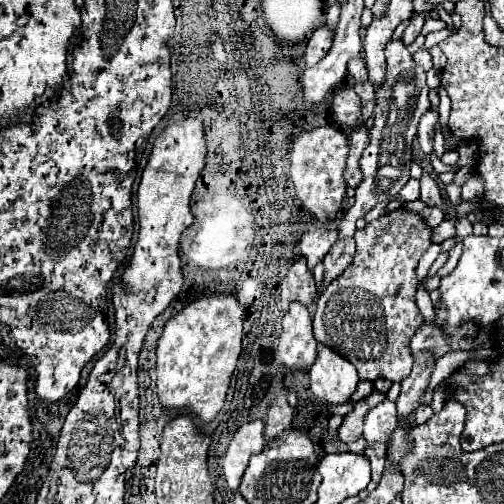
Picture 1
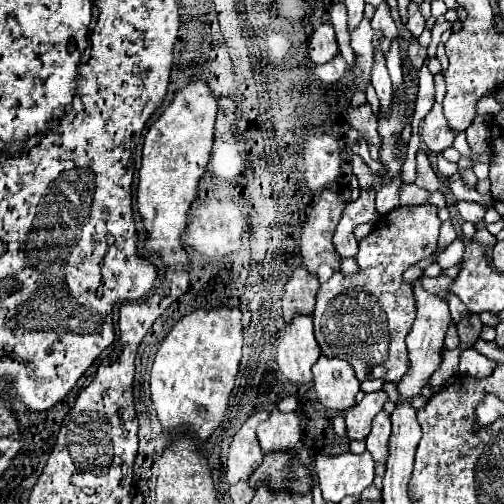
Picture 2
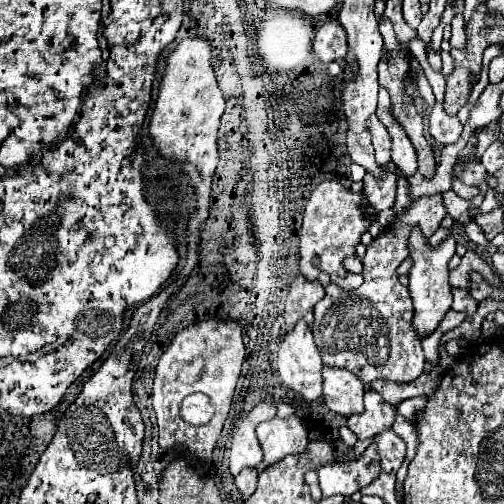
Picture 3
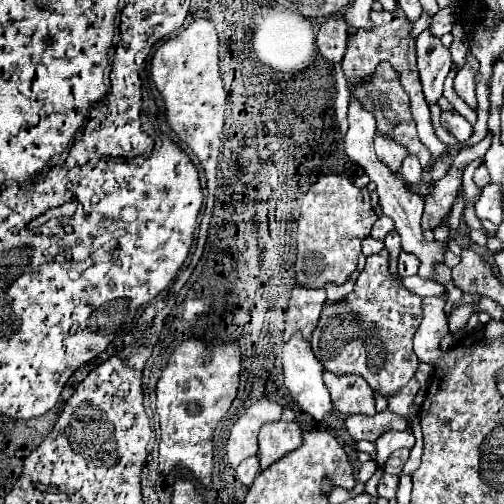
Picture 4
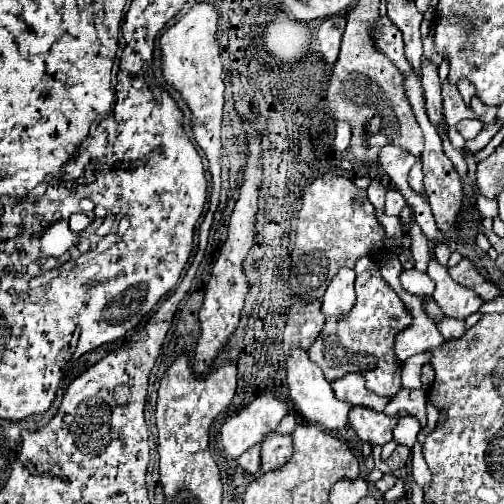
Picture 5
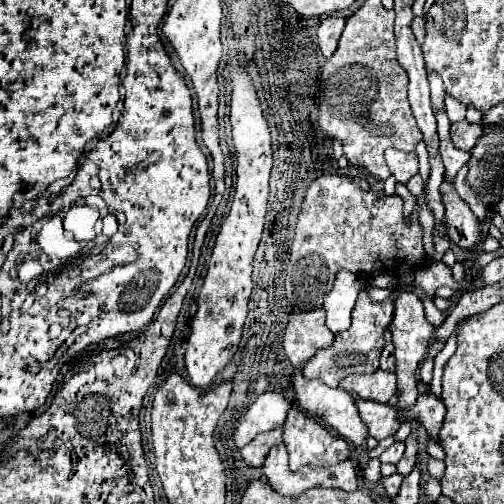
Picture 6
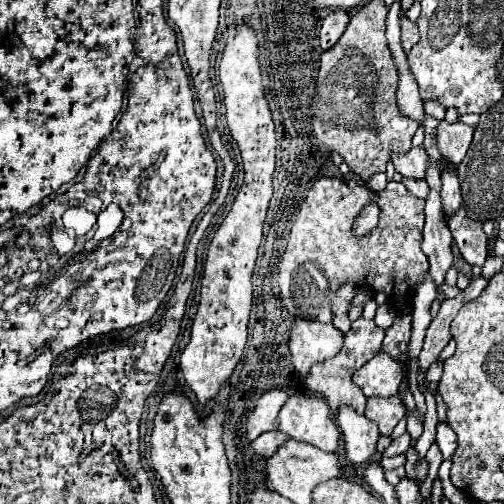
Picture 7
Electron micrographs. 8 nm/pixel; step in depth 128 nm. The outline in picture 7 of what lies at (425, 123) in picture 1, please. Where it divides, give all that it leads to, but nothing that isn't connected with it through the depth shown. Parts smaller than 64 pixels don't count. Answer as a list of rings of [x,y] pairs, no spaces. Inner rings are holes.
[[[442,120],[436,128],[436,146],[438,146],[442,158],[452,164],[460,164],[460,160],[464,158],[468,146],[472,142],[472,134],[474,134],[474,128],[466,126],[460,120],[452,122],[452,124]]]

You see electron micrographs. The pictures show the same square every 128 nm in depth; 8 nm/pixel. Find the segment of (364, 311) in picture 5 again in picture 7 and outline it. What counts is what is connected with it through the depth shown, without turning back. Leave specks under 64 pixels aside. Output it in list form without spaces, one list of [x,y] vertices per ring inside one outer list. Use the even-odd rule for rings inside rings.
[[[358,318],[356,322],[352,322],[352,328],[350,328],[350,332],[348,332],[346,338],[344,338],[344,346],[342,346],[340,354],[336,354],[334,358],[330,358],[330,360],[326,360],[326,362],[316,364],[316,366],[310,370],[310,374],[306,376],[306,386],[308,386],[312,392],[320,392],[320,394],[326,398],[326,402],[328,402],[332,414],[338,412],[340,404],[348,404],[348,406],[352,406],[356,412],[364,414],[366,396],[364,396],[362,390],[352,382],[352,374],[354,374],[360,366],[364,366],[370,358],[374,358],[374,356],[380,352],[382,338],[384,338],[384,330],[378,328],[378,326],[374,324],[374,320]]]

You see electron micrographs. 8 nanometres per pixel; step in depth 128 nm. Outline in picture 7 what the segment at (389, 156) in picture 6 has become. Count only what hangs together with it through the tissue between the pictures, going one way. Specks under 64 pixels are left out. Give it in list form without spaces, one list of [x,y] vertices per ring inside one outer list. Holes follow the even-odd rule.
[[[412,148],[408,154],[392,154],[392,162],[396,172],[400,172],[404,178],[426,178],[426,168],[428,168],[428,154],[424,148]]]

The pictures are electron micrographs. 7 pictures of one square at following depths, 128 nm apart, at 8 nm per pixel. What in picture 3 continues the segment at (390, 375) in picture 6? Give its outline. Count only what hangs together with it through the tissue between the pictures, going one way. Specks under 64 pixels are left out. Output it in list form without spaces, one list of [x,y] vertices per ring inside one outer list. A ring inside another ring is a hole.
[[[322,368],[324,404],[336,414],[360,414],[364,410],[364,384],[344,368]]]

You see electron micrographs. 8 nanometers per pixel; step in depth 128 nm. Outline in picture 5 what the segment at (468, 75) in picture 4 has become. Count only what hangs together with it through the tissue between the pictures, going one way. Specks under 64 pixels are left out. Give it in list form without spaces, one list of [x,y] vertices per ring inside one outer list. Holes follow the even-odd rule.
[[[476,96],[472,98],[470,102],[476,118],[482,122],[482,124],[496,124],[496,112],[498,112],[498,106],[486,106],[484,102],[480,102]]]

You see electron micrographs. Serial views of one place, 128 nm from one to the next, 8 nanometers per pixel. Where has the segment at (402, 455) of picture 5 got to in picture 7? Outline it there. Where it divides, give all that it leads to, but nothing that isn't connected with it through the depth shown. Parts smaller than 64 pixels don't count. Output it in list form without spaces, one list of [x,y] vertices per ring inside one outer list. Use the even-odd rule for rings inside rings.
[[[406,432],[406,434],[402,434],[400,438],[394,438],[394,440],[392,440],[392,444],[384,450],[384,456],[404,454],[404,452],[410,448],[410,442],[412,442],[412,438],[410,438],[410,434],[408,434],[408,432]]]

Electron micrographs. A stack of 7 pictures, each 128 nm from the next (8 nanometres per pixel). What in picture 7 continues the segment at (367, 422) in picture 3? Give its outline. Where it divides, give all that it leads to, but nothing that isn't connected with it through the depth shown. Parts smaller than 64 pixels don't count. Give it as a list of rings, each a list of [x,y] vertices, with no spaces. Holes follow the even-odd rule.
[[[400,396],[392,398],[368,398],[366,402],[366,418],[378,424],[380,434],[390,436],[394,426],[406,414],[406,406],[402,404]]]

